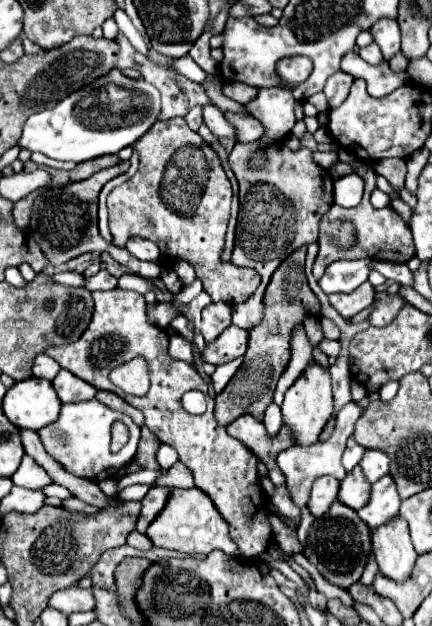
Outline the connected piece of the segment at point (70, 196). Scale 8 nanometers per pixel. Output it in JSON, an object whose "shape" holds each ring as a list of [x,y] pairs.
{"shape":[[[128,160],[120,162],[118,166],[100,170],[86,180],[66,184],[62,188],[48,188],[40,194],[40,198],[36,198],[34,210],[32,210],[32,220],[30,220],[30,232],[32,232],[32,236],[36,236],[42,252],[46,254],[46,258],[52,266],[60,266],[84,252],[108,250],[110,244],[104,242],[98,232],[98,218],[96,218],[98,194],[108,180],[112,180],[118,174],[124,174],[128,170],[128,166],[130,166]]]}

